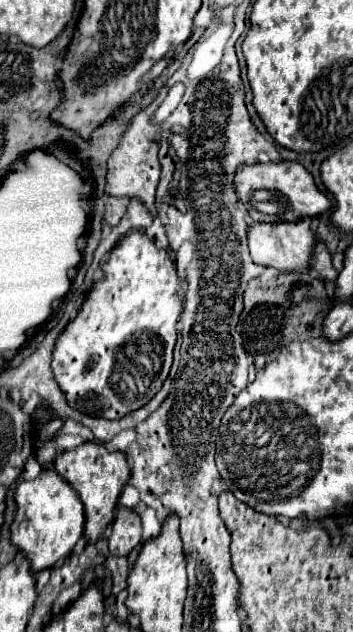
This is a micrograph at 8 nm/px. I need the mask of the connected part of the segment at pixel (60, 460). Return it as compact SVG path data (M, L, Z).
M82 442L72 450L64 450L54 460L54 470L64 476L64 480L78 492L84 512L86 512L86 526L84 534L88 542L96 542L108 524L114 520L114 510L118 506L118 496L122 488L130 480L130 464L124 452L110 452L104 444L96 442Z

